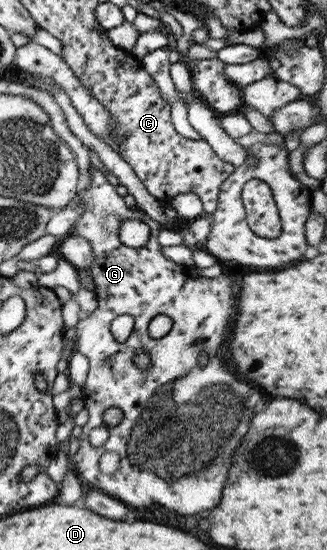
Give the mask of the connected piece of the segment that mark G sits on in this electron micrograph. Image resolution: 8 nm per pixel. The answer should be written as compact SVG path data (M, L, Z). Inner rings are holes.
M91 167L89 187L78 190L78 193L79 204L85 212L73 223L70 235L84 237L91 244L93 261L89 265L89 271L97 307L75 325L73 351L81 353L88 362L85 382L81 388L82 395L79 398L88 412L88 420L81 426L79 447L71 459L73 471L84 489L97 490L129 507L157 505L181 515L211 509L221 497L221 483L229 467L227 459L247 431L249 407L253 415L253 407L263 397L257 387L249 389L247 383L237 379L233 375L233 369L225 365L225 357L219 355L223 343L223 325L227 333L229 317L233 313L233 301L237 297L237 276L227 273L221 273L216 278L193 275L191 268L164 257L161 246L157 243L161 225L141 210L126 207L123 197L115 192L115 187L108 183L101 171ZM123 219L139 219L148 225L149 238L143 246L127 247L119 242L119 225ZM155 315L166 315L172 321L172 327L160 339L150 339L147 336L147 322ZM118 318L133 320L132 329L123 344L115 344L109 331L109 322ZM136 352L146 352L150 362L146 369L136 367ZM199 354L209 355L209 361L205 361L205 365L197 364ZM109 407L121 411L121 422L107 427L109 435L105 443L101 447L93 447L87 441L87 434L93 427L103 426L103 411ZM105 451L114 451L119 455L119 469L112 475L105 475L98 469L99 456Z

